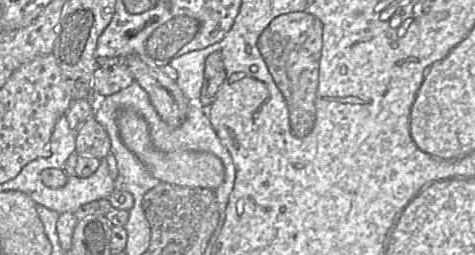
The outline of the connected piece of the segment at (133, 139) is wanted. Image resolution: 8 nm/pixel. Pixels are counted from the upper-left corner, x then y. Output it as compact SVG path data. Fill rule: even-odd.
M131 108L121 109L117 114L117 125L124 145L161 183L189 188L207 188L213 191L223 183L225 177L224 166L217 156L206 152L164 152L157 149L151 140L146 120L137 111Z

